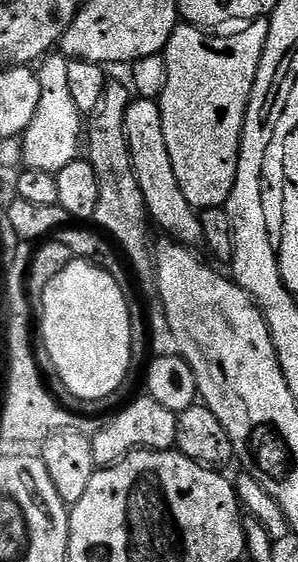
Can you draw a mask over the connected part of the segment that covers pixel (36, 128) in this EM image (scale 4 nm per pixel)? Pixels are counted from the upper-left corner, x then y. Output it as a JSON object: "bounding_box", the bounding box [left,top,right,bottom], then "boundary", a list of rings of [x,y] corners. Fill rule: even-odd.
{"bounding_box":[21,52,85,175],"boundary":[[[55,52],[45,56],[38,65],[37,78],[41,82],[41,99],[33,121],[21,137],[22,165],[26,169],[41,170],[43,173],[55,175],[80,155],[85,120],[74,99],[70,97],[69,64],[68,57]]]}

